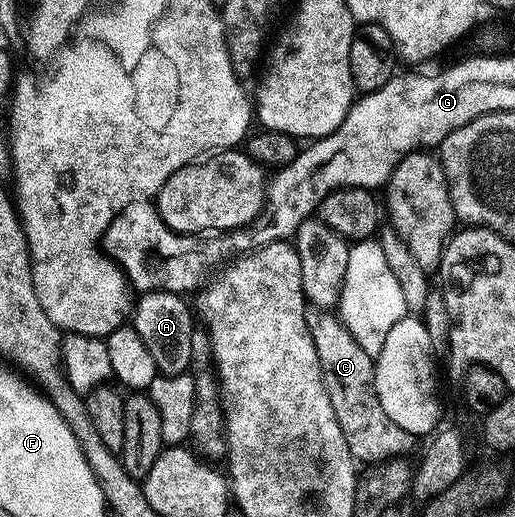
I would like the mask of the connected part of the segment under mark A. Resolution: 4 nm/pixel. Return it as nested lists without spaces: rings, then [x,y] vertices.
[[[146,292],[146,293],[143,293],[143,295],[139,297],[139,299],[140,301],[138,301],[137,304],[135,301],[134,311],[131,313],[131,316],[130,316],[130,324],[131,324],[131,327],[135,328],[136,333],[138,334],[138,338],[142,338],[142,343],[146,345],[146,351],[149,352],[149,354],[151,354],[151,356],[154,357],[154,366],[156,367],[157,373],[159,373],[159,375],[162,375],[162,376],[185,375],[185,373],[187,373],[189,369],[191,369],[192,367],[192,351],[190,350],[190,338],[192,337],[192,333],[194,331],[194,325],[192,325],[192,316],[194,320],[194,312],[193,312],[193,309],[192,309],[192,312],[190,309],[188,309],[188,304],[186,301],[184,301],[187,299],[185,299],[185,297],[181,295],[181,293],[179,292]]]

